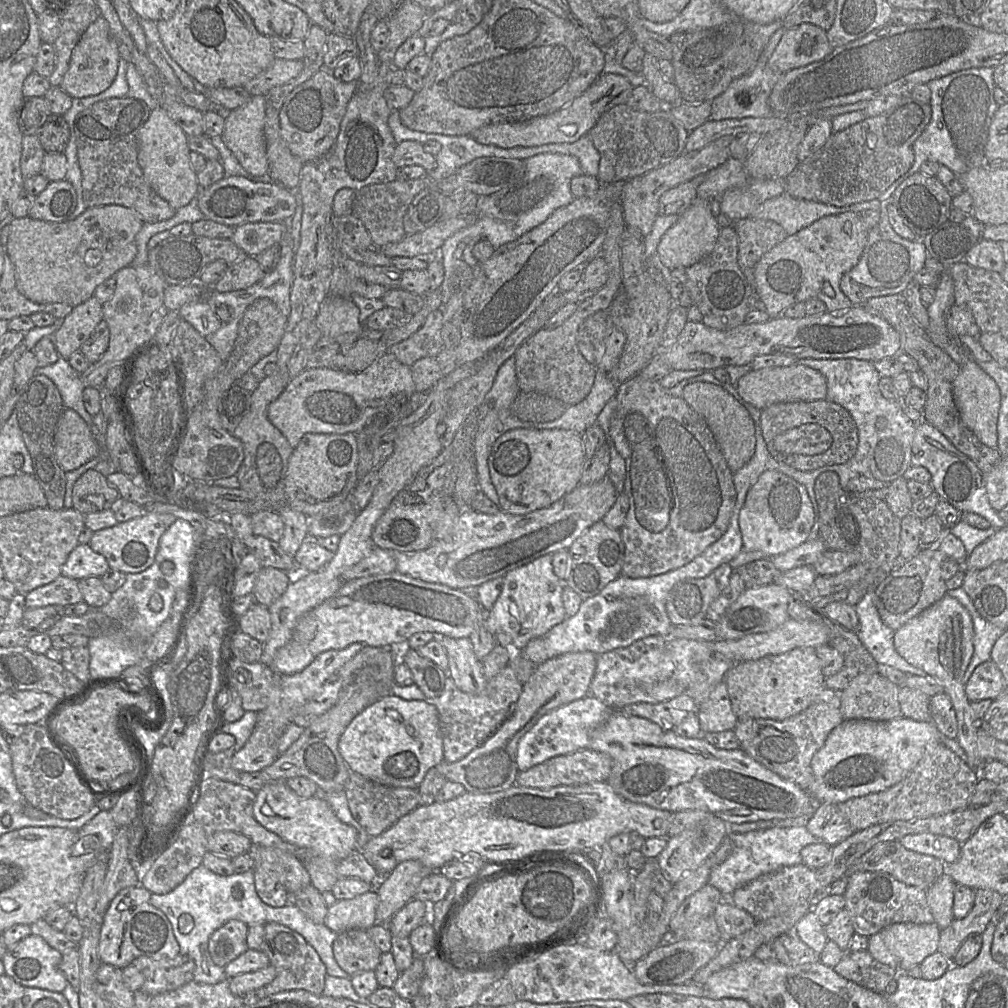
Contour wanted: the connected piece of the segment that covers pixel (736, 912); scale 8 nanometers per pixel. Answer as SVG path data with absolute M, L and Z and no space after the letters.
M727 899L720 902L712 914L720 932L721 943L728 942L756 924L756 919L744 909L736 907Z

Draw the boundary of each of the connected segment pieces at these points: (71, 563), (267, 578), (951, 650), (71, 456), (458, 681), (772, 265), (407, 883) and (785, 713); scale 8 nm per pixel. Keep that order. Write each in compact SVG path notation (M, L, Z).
M78 544L63 564L61 575L79 581L91 576L101 578L108 569L108 562L103 555L93 551L88 544Z
M263 567L252 592L255 602L269 608L284 594L290 584L291 575L274 567Z
M944 595L937 602L906 622L894 635L898 654L912 666L940 682L955 710L958 733L956 740L965 752L965 762L978 768L984 760L977 747L978 721L975 719L963 684L963 675L973 654L973 624L968 611L955 598Z
M64 408L55 427L54 452L61 468L75 470L101 454L90 426L73 409Z
M436 636L448 657L451 677L456 686L469 694L480 693L487 684L483 674L482 662L473 651L470 638L451 638Z
M847 212L822 217L810 226L787 236L787 238L765 253L757 262L754 270L755 292L765 304L765 311L770 319L777 318L793 304L818 299L825 303L827 312L840 313L847 311L854 305L842 292L840 282L860 260L868 240L869 230L856 212Z
M418 860L399 863L375 889L378 894L377 923L388 925L392 916L414 898L422 879L432 872Z
M795 648L779 655L738 662L724 678L732 710L738 719L785 720L807 709L824 689L825 677L814 648Z

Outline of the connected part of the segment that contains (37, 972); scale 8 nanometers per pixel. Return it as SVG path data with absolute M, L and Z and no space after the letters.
M29 935L7 949L2 963L5 975L30 988L62 993L68 985L60 970L62 954L41 936Z

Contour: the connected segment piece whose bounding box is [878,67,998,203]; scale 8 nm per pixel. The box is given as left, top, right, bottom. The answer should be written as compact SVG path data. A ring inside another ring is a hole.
M992 67L969 68L927 83L931 97L931 119L913 145L914 162L911 168L899 177L879 198L890 202L896 188L909 176L919 172L925 161L936 161L961 177L967 171L985 166L985 145L988 130L998 105L993 92L995 83Z

